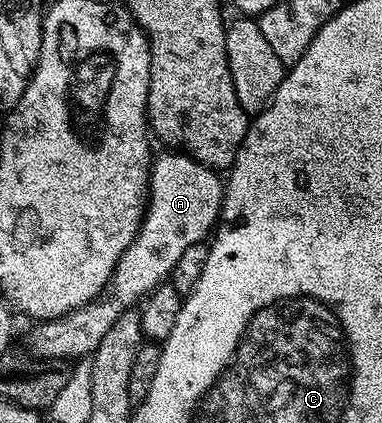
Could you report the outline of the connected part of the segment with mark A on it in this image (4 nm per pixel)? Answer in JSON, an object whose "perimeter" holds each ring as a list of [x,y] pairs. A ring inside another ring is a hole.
{"perimeter":[[[164,150],[155,157],[148,174],[148,194],[140,233],[130,246],[118,258],[116,270],[112,274],[110,290],[105,291],[99,298],[88,301],[81,308],[76,308],[66,316],[41,323],[33,338],[32,344],[44,356],[72,356],[84,358],[95,352],[98,342],[114,326],[114,322],[125,310],[143,301],[148,293],[153,292],[159,284],[165,283],[171,277],[174,262],[189,246],[203,244],[209,239],[210,233],[217,227],[220,219],[220,206],[224,198],[225,181],[220,180],[215,171],[198,162],[180,150]]]}

